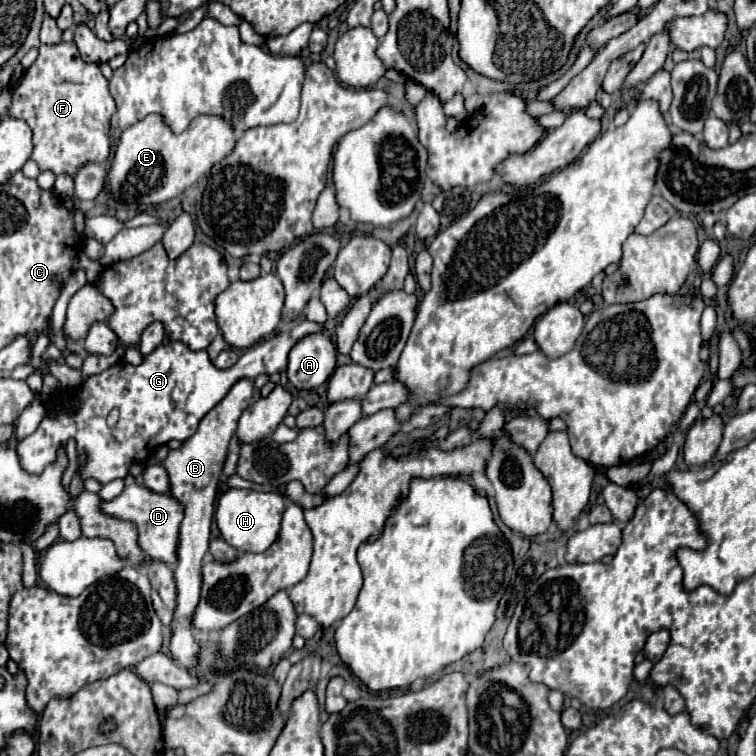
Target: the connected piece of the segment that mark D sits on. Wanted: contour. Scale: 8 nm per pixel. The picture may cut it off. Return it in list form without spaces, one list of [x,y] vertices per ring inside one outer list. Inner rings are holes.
[[[127,476],[123,494],[113,498],[111,502],[103,502],[101,510],[109,516],[135,522],[139,528],[139,546],[153,560],[165,562],[169,566],[177,564],[177,544],[179,544],[179,526],[183,520],[183,508],[179,500],[175,500],[171,494],[157,494],[145,486],[139,486],[133,476]]]

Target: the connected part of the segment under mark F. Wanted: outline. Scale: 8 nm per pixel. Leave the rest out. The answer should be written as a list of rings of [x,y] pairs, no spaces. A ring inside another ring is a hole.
[[[61,42],[55,46],[41,44],[39,56],[33,62],[29,70],[25,70],[25,76],[13,90],[13,104],[9,108],[9,116],[23,118],[29,128],[33,130],[33,154],[31,160],[39,164],[41,170],[51,170],[57,174],[71,174],[77,172],[77,168],[95,162],[103,164],[107,162],[111,154],[111,116],[115,112],[115,100],[109,94],[109,86],[105,76],[101,74],[97,64],[87,64],[81,60],[75,42]]]

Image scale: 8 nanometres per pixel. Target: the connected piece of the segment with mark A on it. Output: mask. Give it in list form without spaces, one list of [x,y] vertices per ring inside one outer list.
[[[325,334],[301,338],[291,354],[287,378],[295,390],[311,390],[329,380],[337,366],[337,348]]]

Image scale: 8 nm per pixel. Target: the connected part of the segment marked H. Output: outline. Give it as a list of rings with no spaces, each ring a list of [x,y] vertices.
[[[231,488],[225,494],[221,494],[217,502],[217,528],[221,538],[241,550],[241,552],[265,552],[277,538],[279,526],[281,526],[281,514],[285,510],[283,496],[277,492],[257,492],[257,490],[241,490]]]

